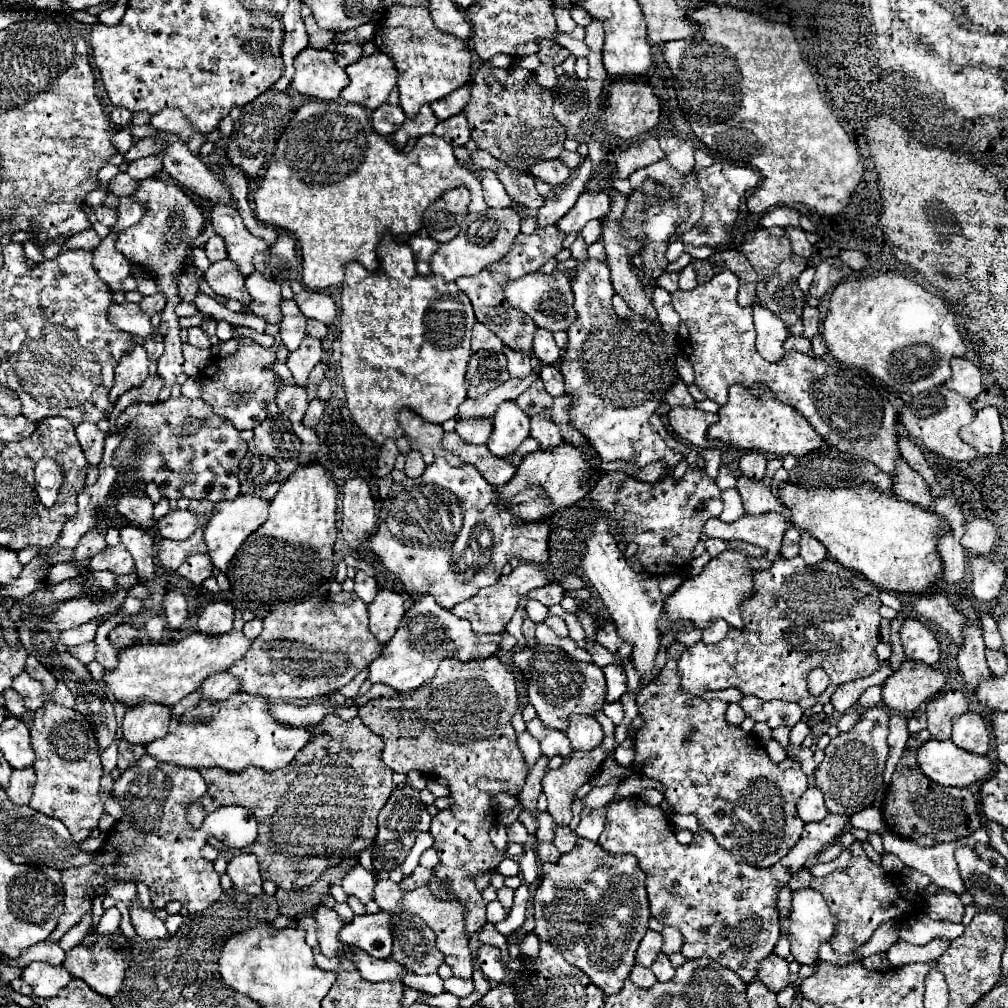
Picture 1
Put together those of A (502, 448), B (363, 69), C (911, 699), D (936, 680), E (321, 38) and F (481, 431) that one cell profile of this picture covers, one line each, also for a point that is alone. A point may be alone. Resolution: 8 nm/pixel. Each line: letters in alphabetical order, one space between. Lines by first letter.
A
B
C D
E
F

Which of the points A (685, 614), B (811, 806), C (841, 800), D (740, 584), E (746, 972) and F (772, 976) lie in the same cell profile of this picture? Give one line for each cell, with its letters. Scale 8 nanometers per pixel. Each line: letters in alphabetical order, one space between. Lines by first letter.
A D
B
C
E
F

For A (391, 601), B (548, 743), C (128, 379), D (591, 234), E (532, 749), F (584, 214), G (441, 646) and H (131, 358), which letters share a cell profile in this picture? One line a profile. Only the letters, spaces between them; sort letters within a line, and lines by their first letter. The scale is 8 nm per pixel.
A
B
C H
D
E
F
G

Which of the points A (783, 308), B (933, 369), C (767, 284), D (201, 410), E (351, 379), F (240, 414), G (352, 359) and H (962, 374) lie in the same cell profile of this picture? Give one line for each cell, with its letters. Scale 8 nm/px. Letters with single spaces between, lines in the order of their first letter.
A C
B
D
E G
F
H

